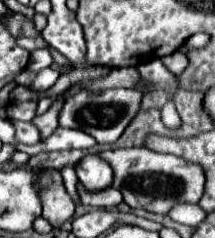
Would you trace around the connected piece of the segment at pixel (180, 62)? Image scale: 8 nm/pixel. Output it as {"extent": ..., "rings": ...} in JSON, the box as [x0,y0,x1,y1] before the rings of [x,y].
{"extent":[161,50,189,74],"rings":[[[177,50],[177,52],[173,52],[173,54],[161,58],[161,62],[163,62],[171,72],[175,72],[175,74],[179,74],[179,70],[187,68],[187,60],[189,60],[189,56],[183,54],[181,50]]]}

